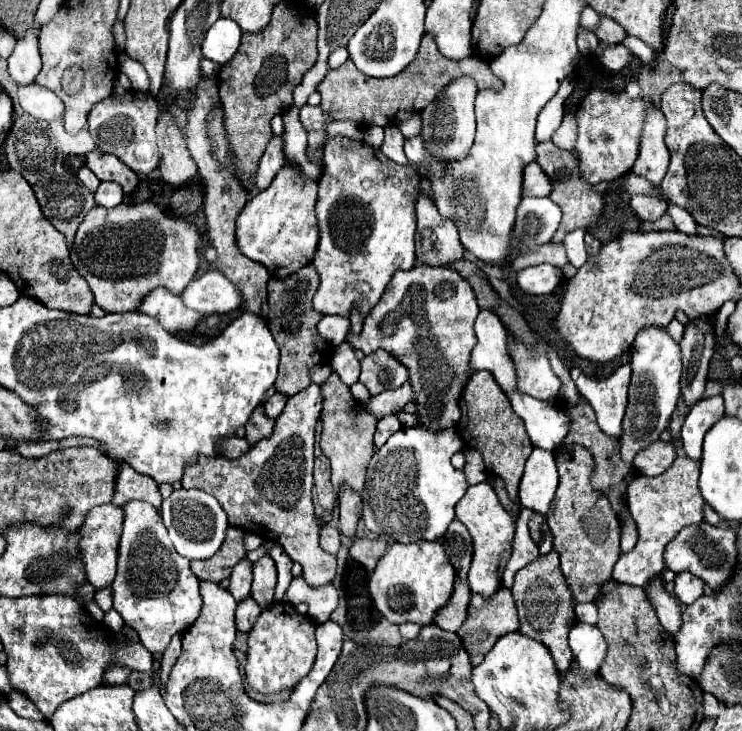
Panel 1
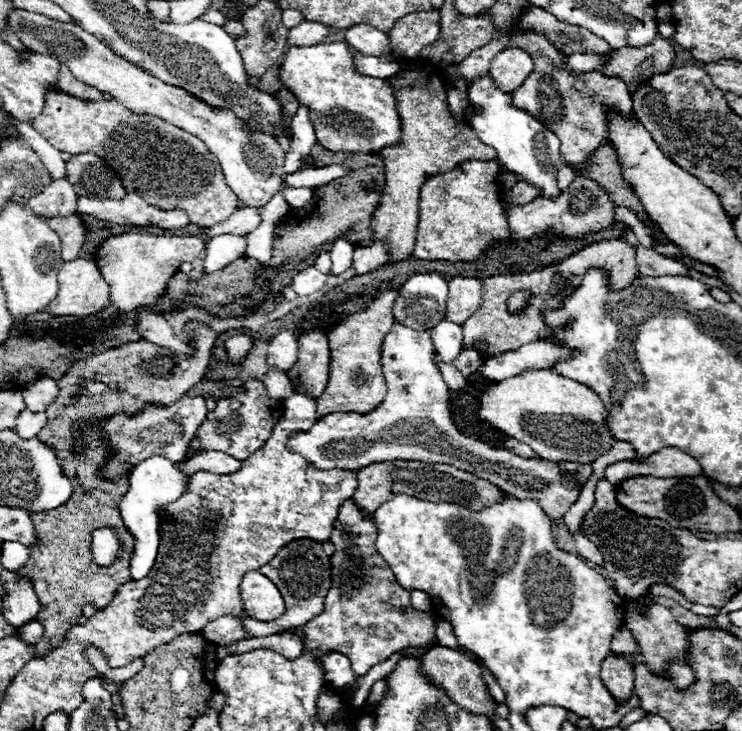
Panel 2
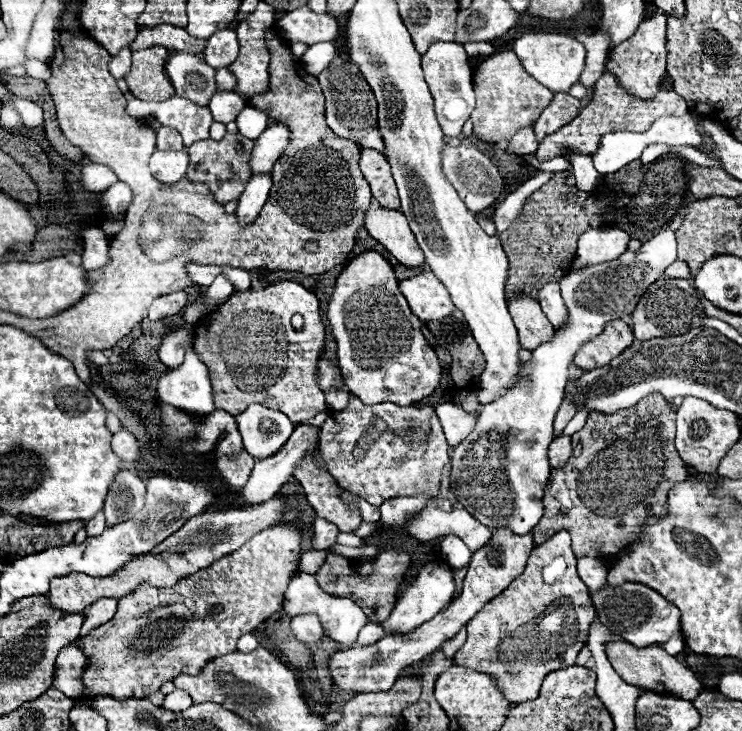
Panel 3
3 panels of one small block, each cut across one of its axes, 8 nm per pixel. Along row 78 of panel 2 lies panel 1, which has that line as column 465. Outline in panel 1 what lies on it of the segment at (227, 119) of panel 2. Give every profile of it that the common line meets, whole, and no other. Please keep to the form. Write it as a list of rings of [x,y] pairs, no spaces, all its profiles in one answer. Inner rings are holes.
[[[458,78],[452,82],[434,102],[432,108],[422,110],[422,140],[430,156],[442,164],[462,160],[468,156],[474,134],[476,134],[476,120],[474,120],[474,98],[476,98],[476,82],[472,78]]]

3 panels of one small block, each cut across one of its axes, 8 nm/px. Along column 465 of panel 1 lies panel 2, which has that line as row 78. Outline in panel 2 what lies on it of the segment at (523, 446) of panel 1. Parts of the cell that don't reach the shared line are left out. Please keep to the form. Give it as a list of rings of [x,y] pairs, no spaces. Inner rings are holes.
[[[408,60],[404,70],[388,78],[396,88],[398,114],[402,118],[402,140],[394,148],[384,148],[380,156],[386,164],[386,188],[382,202],[374,214],[372,240],[388,240],[388,246],[394,248],[392,262],[406,260],[412,254],[416,240],[416,224],[418,224],[418,200],[422,184],[438,174],[456,168],[462,160],[478,158],[478,160],[496,160],[496,150],[484,144],[468,124],[458,124],[446,102],[446,82],[442,80],[442,72],[434,64],[426,64],[422,60]],[[416,70],[416,72],[408,72]],[[426,70],[428,76],[424,80],[410,78],[410,74],[418,74]],[[422,82],[422,84],[420,84]]]

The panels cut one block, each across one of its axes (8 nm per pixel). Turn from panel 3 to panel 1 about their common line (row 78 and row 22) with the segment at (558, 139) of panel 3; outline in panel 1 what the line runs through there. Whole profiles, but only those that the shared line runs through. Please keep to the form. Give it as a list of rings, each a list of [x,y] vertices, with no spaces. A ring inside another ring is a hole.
[[[602,16],[598,26],[596,26],[596,36],[600,42],[606,42],[606,44],[620,44],[624,38],[626,38],[626,32],[620,24],[616,24],[612,18],[608,16]]]

